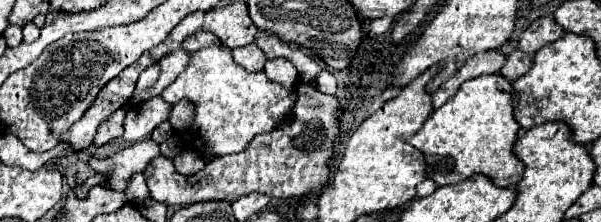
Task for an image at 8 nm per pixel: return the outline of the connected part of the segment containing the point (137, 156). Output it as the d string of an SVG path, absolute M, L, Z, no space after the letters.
M145 138L145 140L139 140L139 142L129 144L127 148L119 150L109 160L89 157L89 164L97 172L109 174L107 188L115 188L115 190L125 192L131 176L145 172L145 168L151 164L151 160L160 154L160 146L157 142L153 142L151 138Z

